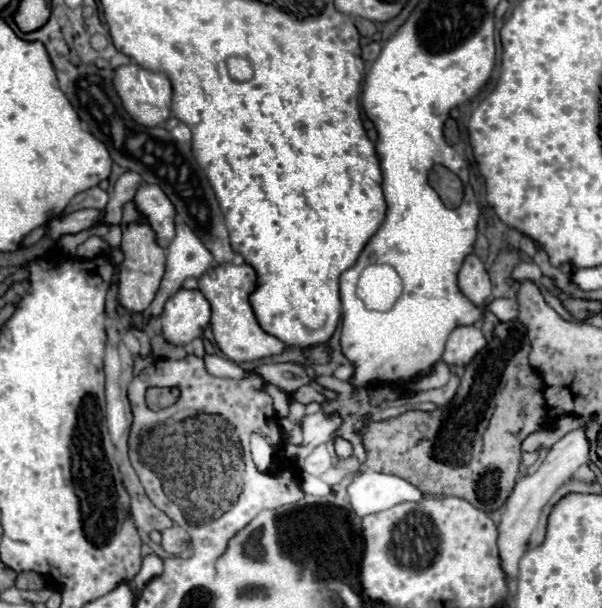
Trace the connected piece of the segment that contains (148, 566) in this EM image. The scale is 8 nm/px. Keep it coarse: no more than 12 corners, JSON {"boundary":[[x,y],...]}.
{"boundary":[[144,557],[134,589],[140,591],[152,577],[162,573],[162,559]]}

